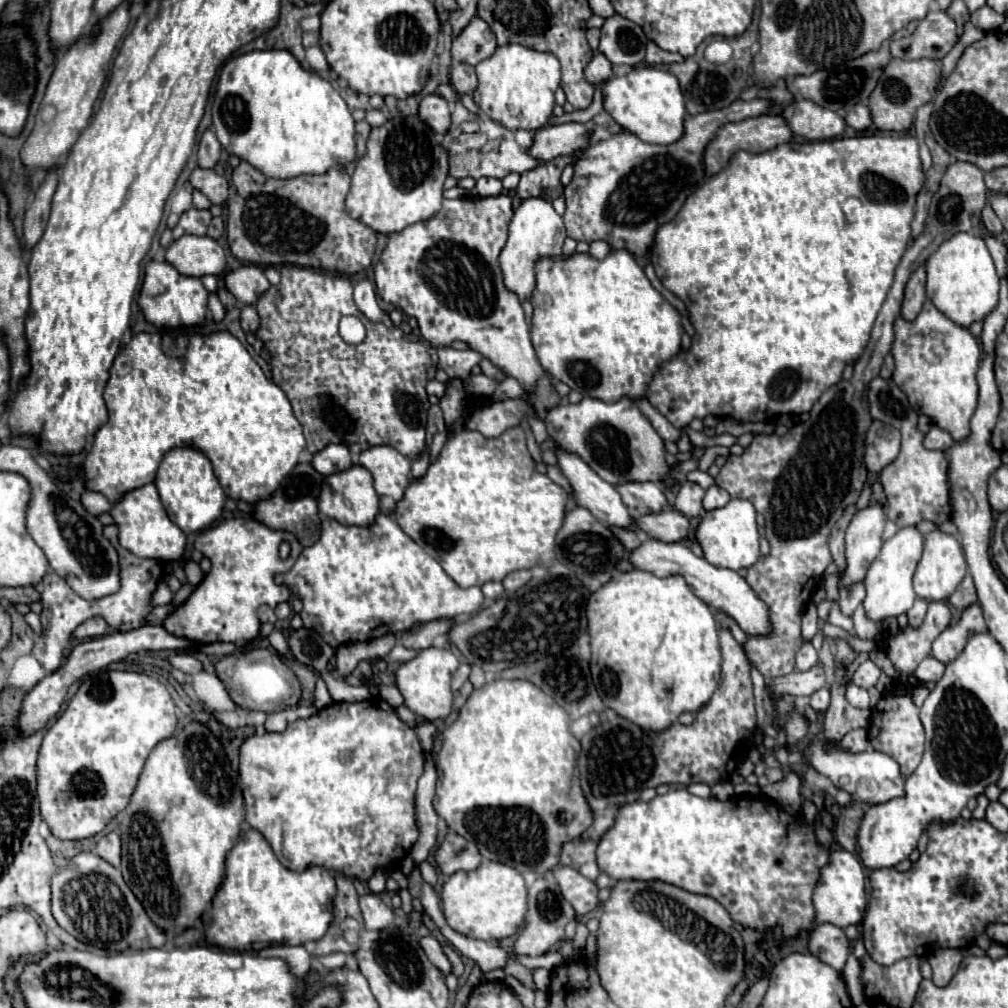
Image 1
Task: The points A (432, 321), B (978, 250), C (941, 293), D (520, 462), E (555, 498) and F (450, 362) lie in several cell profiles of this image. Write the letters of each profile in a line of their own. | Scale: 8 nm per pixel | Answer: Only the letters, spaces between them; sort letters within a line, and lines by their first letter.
A
B C
D E
F

